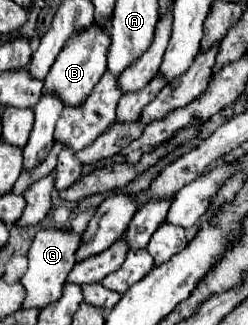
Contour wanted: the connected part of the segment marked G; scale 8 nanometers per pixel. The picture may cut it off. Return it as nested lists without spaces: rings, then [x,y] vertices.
[[[45,229],[35,235],[33,245],[27,253],[29,271],[21,277],[21,285],[25,287],[25,299],[21,303],[21,309],[31,309],[31,307],[45,309],[61,297],[65,277],[75,265],[75,249],[79,249],[79,241],[81,235],[69,231],[55,231],[55,229]]]

